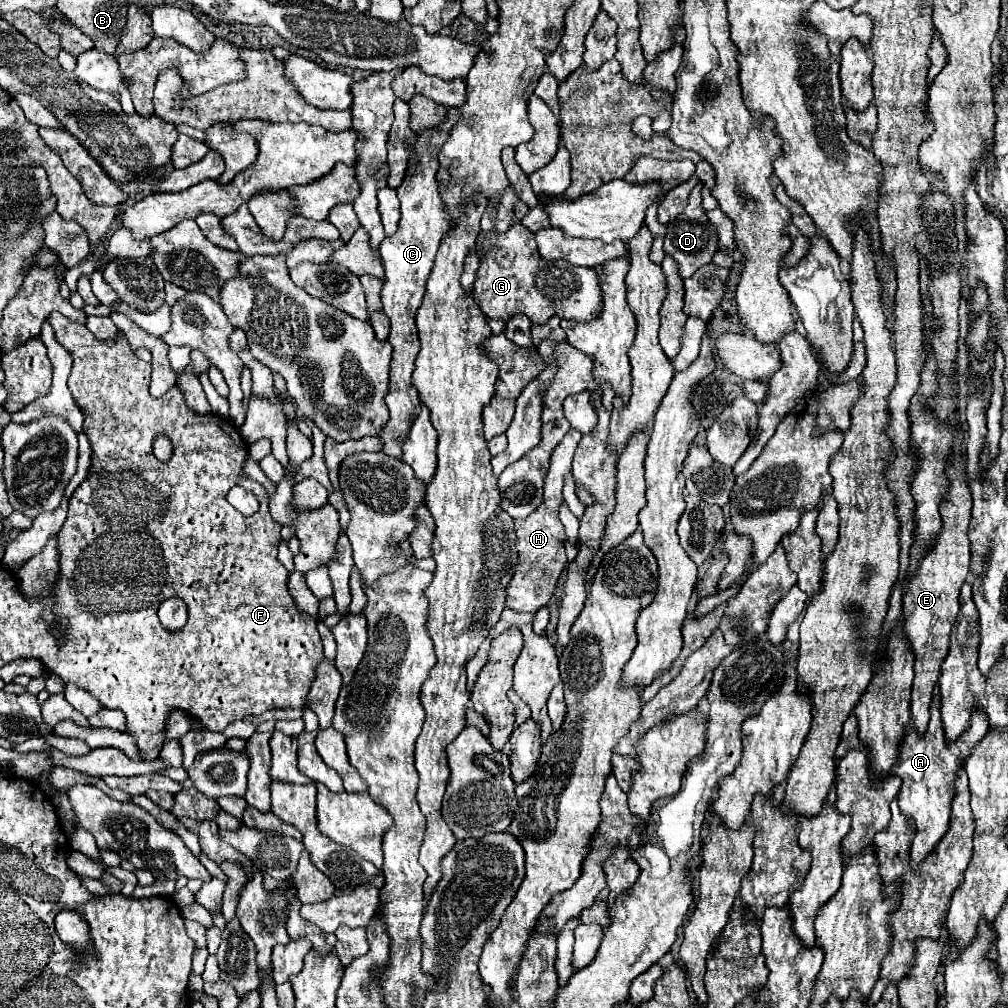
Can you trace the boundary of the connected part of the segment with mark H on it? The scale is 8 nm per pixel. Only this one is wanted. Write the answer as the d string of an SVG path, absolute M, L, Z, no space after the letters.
M570 430L562 442L556 446L552 458L550 458L550 470L544 482L544 502L538 506L534 514L530 514L524 520L516 520L516 548L518 548L518 566L514 568L512 582L508 586L508 596L506 596L506 606L518 612L536 612L538 608L546 606L548 600L552 598L554 586L558 582L558 576L566 564L566 554L564 554L564 542L566 542L566 532L564 526L558 518L558 510L564 504L562 498L562 486L566 474L570 474L570 462L576 452L576 446L582 438L580 430Z

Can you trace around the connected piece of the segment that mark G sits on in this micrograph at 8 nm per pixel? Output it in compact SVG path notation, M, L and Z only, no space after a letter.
M514 224L504 234L482 230L476 244L486 242L490 242L490 250L486 250L480 260L474 282L474 300L488 318L508 322L510 316L522 312L534 324L542 324L550 316L590 320L602 308L596 270L574 266L566 260L544 260L536 250L534 234L526 226Z

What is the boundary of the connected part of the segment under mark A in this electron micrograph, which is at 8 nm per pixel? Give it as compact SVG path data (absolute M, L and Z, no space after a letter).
M934 696L934 718L928 724L928 732L924 738L918 738L914 734L914 728L906 730L906 738L902 740L900 758L896 760L890 770L890 774L900 776L902 784L898 792L898 804L906 818L914 820L916 826L916 838L910 846L910 868L916 868L928 854L934 852L942 836L948 832L950 826L950 812L952 812L952 800L954 800L954 782L958 778L960 766L970 756L972 748L982 742L986 736L986 718L974 718L970 730L958 738L954 746L946 746L942 742L942 720L938 718L938 696Z

